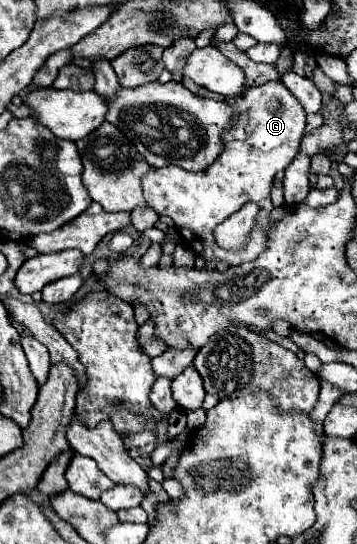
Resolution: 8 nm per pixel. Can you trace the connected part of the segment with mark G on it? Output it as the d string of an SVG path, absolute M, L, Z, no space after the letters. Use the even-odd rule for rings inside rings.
M269 82L263 86L255 86L255 88L247 88L241 96L229 100L225 98L233 108L235 108L235 126L229 128L229 132L225 132L225 152L221 156L217 156L217 160L203 172L187 172L183 168L177 166L165 166L165 168L151 168L143 178L141 178L141 186L143 186L143 196L147 200L147 204L157 212L157 214L165 214L169 218L173 218L175 228L183 240L185 246L193 248L193 252L203 258L205 262L227 262L229 266L239 266L243 262L251 262L255 260L269 242L269 214L273 210L271 204L271 188L273 188L273 178L277 172L285 170L291 160L297 156L297 148L301 142L301 136L305 134L305 108L303 104L281 84L281 82ZM245 202L255 202L259 204L261 212L257 216L257 224L251 232L251 240L247 242L247 246L241 252L229 252L217 246L215 238L213 238L213 230L217 224L221 224L225 218L229 218L233 212L237 212Z

